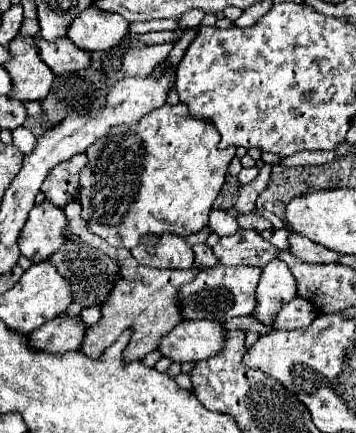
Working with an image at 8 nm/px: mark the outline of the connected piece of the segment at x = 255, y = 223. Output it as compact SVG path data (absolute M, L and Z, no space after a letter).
M247 213L247 215L237 215L237 221L239 221L239 227L241 229L251 229L251 231L267 231L271 229L271 223L263 217L259 217L257 213Z

